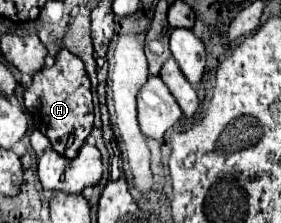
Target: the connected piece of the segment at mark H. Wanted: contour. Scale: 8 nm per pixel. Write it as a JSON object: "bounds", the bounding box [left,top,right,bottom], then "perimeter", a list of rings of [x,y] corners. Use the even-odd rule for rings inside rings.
{"bounds":[25,51,93,159],"perimeter":[[[59,51],[51,69],[43,67],[33,75],[31,87],[25,91],[25,107],[31,113],[35,127],[51,141],[53,149],[59,155],[73,159],[93,129],[91,83],[81,59],[69,51]]]}

